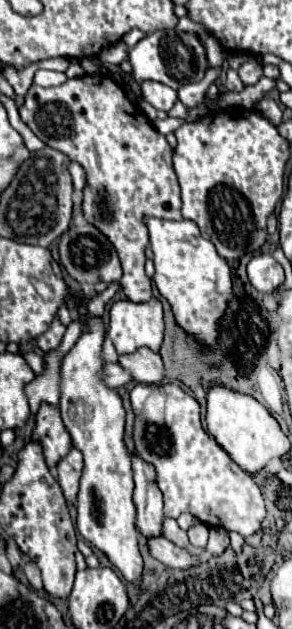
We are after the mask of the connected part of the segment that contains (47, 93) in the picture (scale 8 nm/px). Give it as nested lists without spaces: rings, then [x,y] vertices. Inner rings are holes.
[[[84,74],[80,78],[72,78],[60,86],[40,88],[30,86],[26,94],[26,102],[18,108],[22,122],[50,148],[66,154],[70,160],[78,162],[86,170],[86,186],[82,198],[84,218],[96,226],[116,248],[124,276],[120,278],[120,286],[128,300],[144,302],[150,300],[152,280],[144,272],[146,248],[150,244],[150,236],[144,224],[146,216],[166,218],[166,220],[182,220],[180,214],[180,186],[172,168],[172,150],[166,138],[150,124],[146,114],[136,108],[126,96],[124,88],[114,82],[106,74]]]

